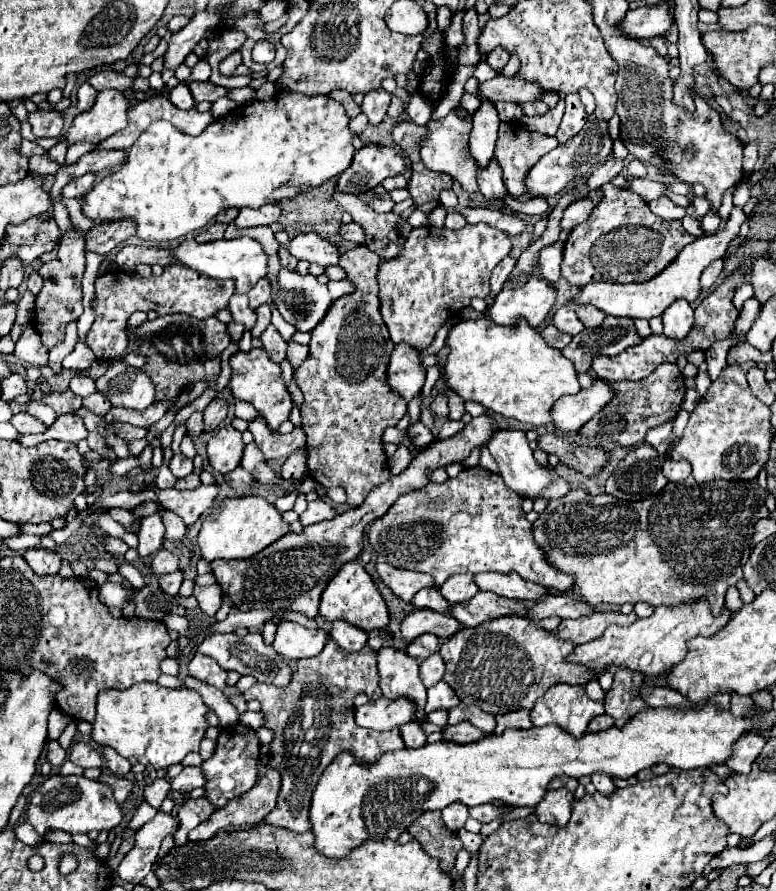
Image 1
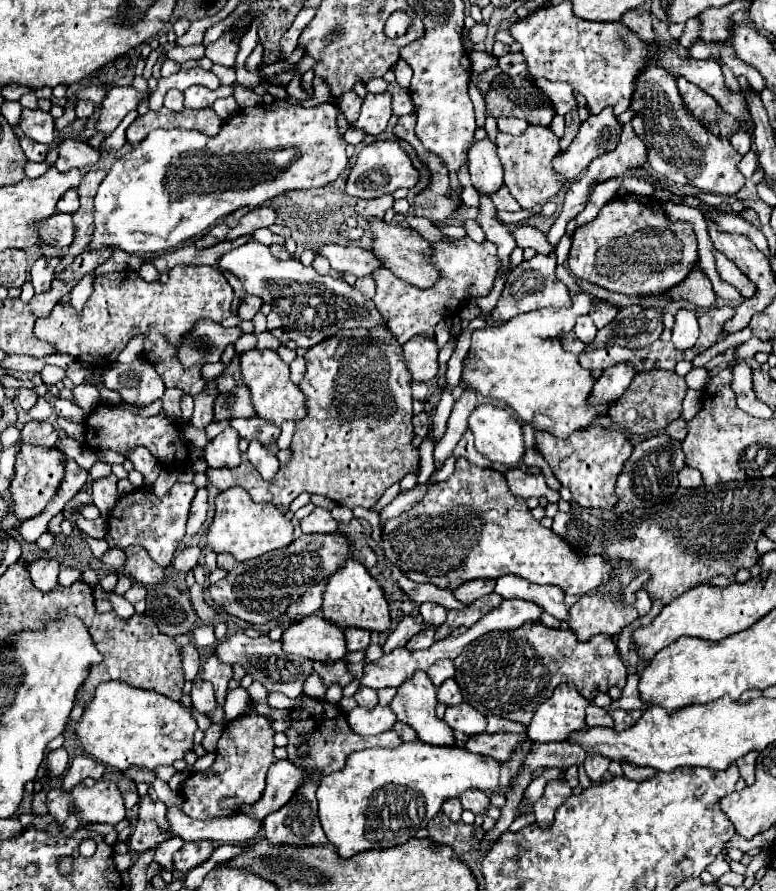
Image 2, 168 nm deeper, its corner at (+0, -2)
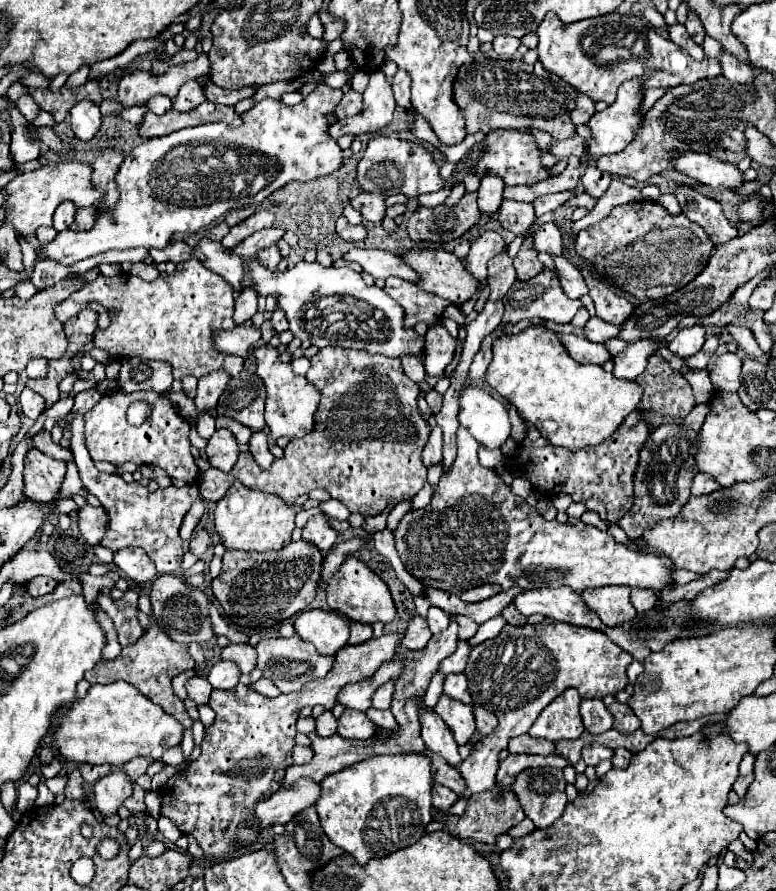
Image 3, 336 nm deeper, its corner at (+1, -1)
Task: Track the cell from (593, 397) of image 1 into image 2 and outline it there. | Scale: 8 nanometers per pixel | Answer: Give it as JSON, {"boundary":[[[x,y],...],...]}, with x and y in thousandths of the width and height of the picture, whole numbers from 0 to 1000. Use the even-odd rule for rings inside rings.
{"boundary":[[[795,409],[795,411],[780,415],[767,426],[767,433],[759,442],[759,456],[795,451],[803,444],[803,440],[811,435],[816,422],[818,422],[818,415],[811,409]]]}

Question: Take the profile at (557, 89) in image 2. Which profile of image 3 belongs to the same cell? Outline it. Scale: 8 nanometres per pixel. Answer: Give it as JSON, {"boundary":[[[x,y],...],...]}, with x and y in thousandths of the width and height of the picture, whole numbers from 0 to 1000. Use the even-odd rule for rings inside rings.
{"boundary":[[[747,104],[745,111],[742,111],[742,122],[737,125],[737,136],[740,136],[740,140],[758,140],[760,131],[768,127],[765,118],[768,118],[768,116],[765,116],[758,107]]]}

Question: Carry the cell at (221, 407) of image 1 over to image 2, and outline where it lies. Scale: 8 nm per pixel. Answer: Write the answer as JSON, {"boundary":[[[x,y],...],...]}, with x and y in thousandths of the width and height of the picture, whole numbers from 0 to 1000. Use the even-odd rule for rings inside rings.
{"boundary":[[[305,431],[305,442],[282,442],[277,449],[277,474],[290,469],[323,469],[329,458],[321,447],[321,438],[313,431]]]}

